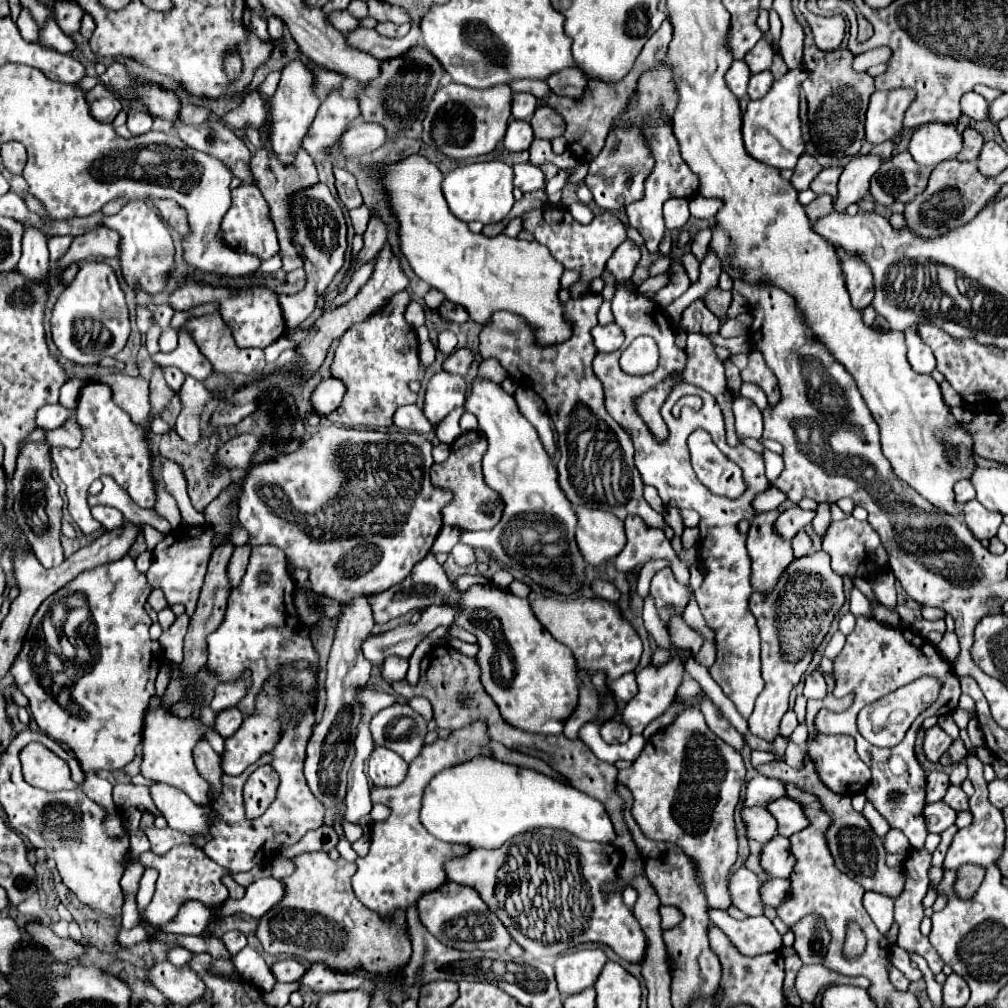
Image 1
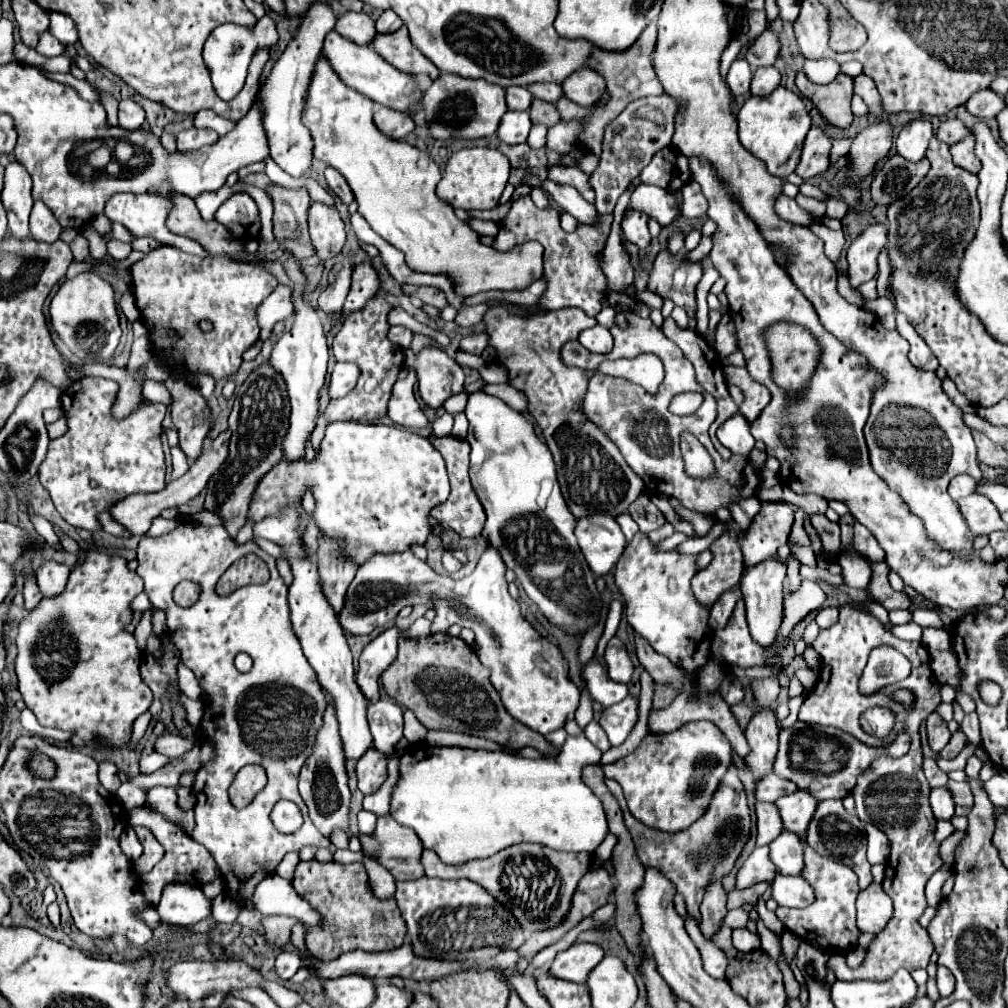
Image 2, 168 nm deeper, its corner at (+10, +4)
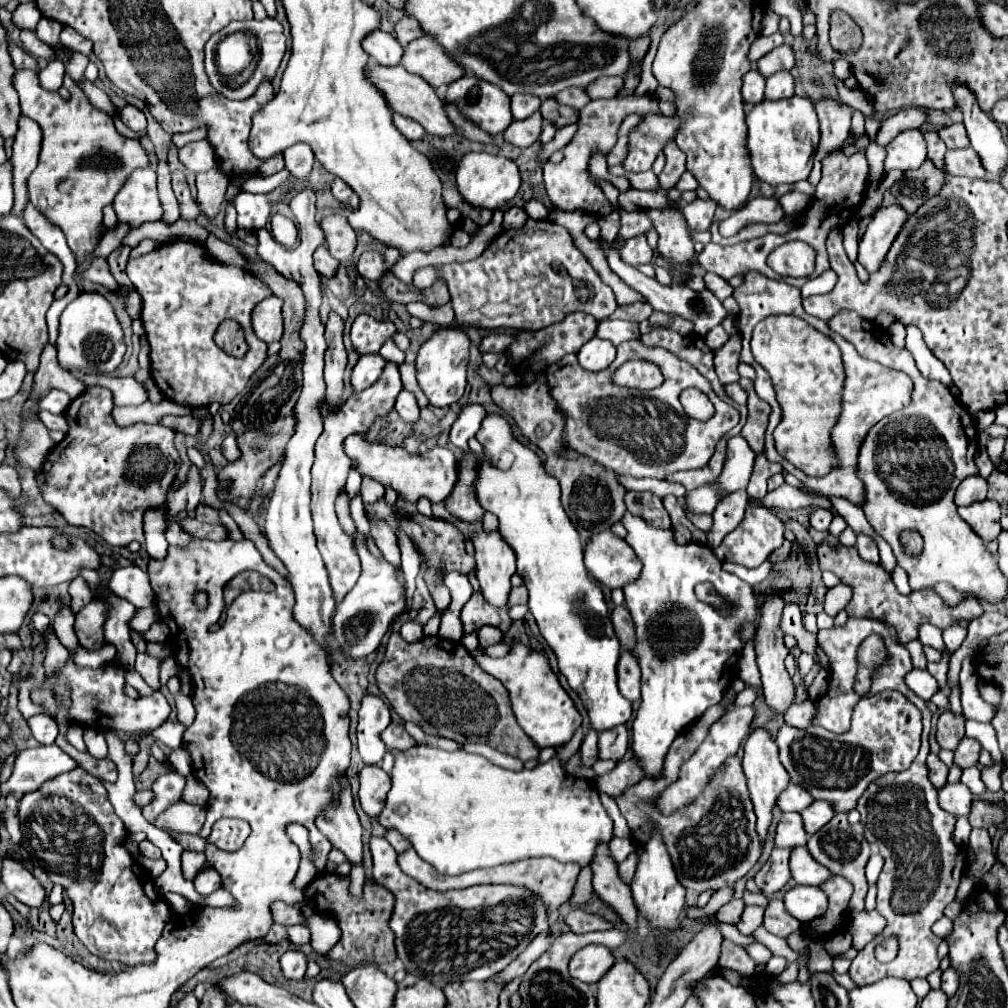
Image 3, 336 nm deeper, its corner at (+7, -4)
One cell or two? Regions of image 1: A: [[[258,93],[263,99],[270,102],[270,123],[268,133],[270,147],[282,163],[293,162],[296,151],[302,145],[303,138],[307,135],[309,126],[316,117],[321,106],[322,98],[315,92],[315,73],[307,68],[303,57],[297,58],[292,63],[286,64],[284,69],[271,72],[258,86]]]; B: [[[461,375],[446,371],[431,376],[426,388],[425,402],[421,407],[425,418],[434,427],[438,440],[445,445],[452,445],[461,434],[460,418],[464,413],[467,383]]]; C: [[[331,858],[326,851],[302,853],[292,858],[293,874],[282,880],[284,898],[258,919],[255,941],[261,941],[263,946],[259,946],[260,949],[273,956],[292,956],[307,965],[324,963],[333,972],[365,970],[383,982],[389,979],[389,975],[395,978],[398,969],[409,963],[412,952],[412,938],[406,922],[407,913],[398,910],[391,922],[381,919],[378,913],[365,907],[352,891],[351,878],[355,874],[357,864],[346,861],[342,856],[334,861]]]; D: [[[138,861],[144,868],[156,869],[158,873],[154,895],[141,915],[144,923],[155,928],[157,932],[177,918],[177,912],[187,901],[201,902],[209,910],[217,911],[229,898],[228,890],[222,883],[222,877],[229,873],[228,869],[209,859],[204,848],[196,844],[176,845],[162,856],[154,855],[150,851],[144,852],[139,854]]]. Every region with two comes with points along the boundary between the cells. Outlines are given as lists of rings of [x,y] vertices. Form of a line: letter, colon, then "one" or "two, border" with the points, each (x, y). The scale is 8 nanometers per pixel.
A: two, border (282, 71), (277, 83), (278, 85), (268, 99)
B: two, border (462, 406), (455, 408), (435, 429)
C: one
D: one

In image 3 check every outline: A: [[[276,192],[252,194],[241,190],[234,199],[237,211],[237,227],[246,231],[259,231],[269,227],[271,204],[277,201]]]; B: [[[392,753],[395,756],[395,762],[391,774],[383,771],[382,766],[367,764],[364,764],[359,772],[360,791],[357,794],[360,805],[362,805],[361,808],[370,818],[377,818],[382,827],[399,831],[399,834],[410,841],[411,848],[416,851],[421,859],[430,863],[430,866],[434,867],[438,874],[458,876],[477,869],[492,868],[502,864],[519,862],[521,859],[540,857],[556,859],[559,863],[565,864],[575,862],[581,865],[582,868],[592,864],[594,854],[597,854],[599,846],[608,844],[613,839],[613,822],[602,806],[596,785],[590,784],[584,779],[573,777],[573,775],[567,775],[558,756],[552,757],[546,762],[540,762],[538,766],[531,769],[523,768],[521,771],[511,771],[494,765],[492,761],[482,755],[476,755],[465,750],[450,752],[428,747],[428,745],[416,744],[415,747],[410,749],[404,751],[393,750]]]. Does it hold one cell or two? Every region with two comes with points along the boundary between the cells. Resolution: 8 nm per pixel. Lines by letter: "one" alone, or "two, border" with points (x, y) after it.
A: one
B: two, border (390, 774), (390, 787), (378, 817)

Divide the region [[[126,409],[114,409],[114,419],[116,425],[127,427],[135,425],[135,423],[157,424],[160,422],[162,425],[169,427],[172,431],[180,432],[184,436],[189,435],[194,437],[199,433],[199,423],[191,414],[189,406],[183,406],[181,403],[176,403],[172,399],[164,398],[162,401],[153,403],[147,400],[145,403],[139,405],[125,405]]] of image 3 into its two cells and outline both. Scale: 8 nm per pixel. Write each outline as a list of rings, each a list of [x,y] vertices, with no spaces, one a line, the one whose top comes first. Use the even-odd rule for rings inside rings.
[[[164,398],[153,403],[147,400],[139,405],[125,405],[126,409],[114,409],[116,425],[127,427],[135,423],[157,424],[165,415],[186,416],[191,414],[189,406]]]
[[[192,414],[186,416],[165,415],[160,423],[184,436],[194,437],[199,433],[199,423]]]

